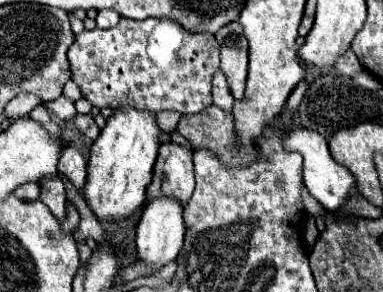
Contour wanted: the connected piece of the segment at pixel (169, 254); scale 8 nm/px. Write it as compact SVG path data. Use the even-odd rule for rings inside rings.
M156 197L144 205L142 217L136 227L136 255L140 261L154 263L158 267L164 267L166 263L174 261L178 253L184 247L184 205L176 201L174 197Z

